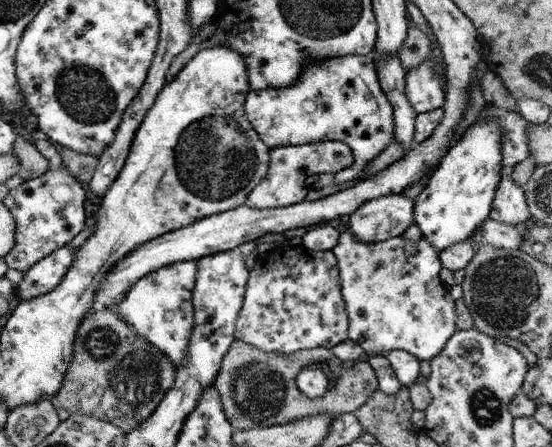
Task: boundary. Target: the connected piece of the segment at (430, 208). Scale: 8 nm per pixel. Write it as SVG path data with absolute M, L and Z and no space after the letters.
M496 121L475 122L468 127L462 137L455 142L446 153L438 169L429 177L428 184L414 199L413 223L420 228L421 235L426 237L430 245L436 245L436 251L444 251L444 247L450 247L454 243L470 240L472 233L489 218L492 202L496 195L496 189L500 185L500 169L502 169L502 148L504 137L502 129Z

